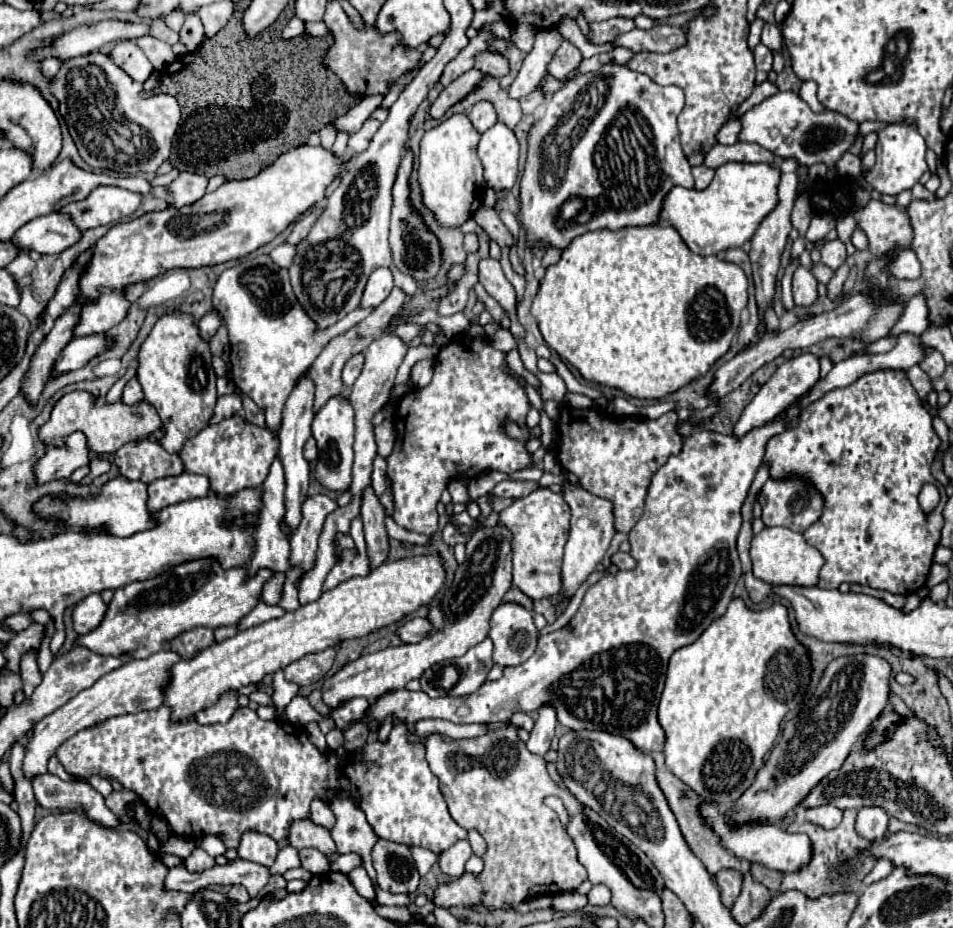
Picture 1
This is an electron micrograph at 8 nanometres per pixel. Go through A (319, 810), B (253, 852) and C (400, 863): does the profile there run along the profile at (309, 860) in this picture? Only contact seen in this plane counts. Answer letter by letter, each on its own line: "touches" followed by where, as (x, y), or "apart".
A: apart
B: apart
C: apart

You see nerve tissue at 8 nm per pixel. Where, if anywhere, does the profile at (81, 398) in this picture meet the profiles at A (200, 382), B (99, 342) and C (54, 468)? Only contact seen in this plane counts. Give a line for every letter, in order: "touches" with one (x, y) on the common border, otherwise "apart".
A: touches (156, 410)
B: apart
C: touches (69, 436)

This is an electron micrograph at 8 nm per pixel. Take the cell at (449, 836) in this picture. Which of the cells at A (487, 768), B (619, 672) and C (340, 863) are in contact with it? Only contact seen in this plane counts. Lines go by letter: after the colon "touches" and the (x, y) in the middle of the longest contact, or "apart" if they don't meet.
A: touches (440, 790)
B: touches (402, 722)
C: apart

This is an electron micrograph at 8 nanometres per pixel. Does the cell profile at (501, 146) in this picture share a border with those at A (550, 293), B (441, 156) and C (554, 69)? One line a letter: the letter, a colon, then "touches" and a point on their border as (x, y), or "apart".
A: apart
B: touches (481, 162)
C: apart

